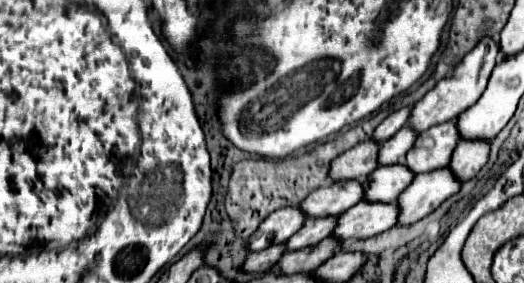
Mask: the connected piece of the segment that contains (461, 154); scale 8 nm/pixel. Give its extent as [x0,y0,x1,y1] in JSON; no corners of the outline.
[450,140,490,182]

